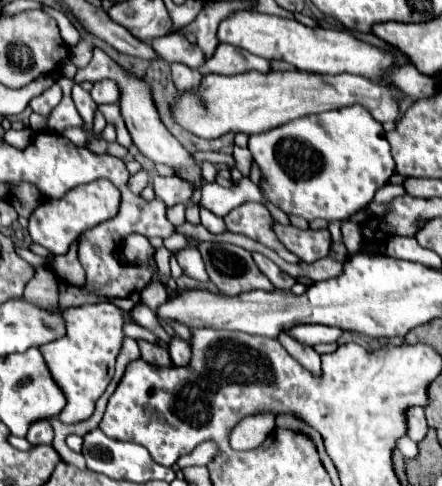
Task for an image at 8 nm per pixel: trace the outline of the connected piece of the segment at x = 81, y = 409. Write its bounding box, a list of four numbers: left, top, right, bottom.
[40,303,122,423]

